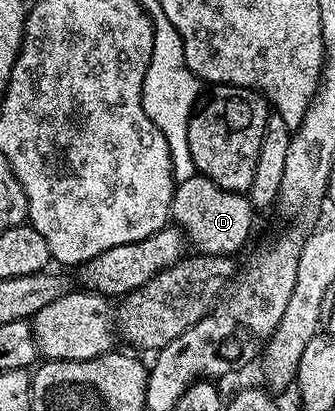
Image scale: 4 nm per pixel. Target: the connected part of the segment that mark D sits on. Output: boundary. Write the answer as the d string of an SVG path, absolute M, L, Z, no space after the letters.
M197 175L193 179L178 182L175 186L170 220L182 229L184 237L194 248L195 245L199 248L196 250L200 254L235 255L246 243L255 217L257 213L251 207L250 197L225 191L225 187L217 187L217 183L213 183L213 179L208 177Z

